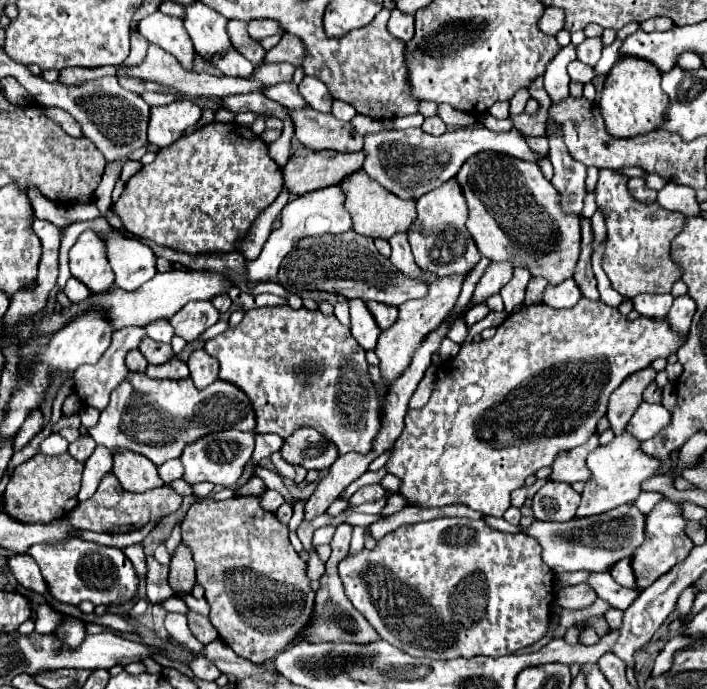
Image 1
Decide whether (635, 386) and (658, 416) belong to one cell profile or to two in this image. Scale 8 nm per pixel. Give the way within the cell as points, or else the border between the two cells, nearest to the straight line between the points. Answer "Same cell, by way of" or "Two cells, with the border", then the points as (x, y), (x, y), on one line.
Two cells, with the border (625, 431), (625, 426), (629, 423), (631, 416), (641, 405), (641, 402), (644, 401)

